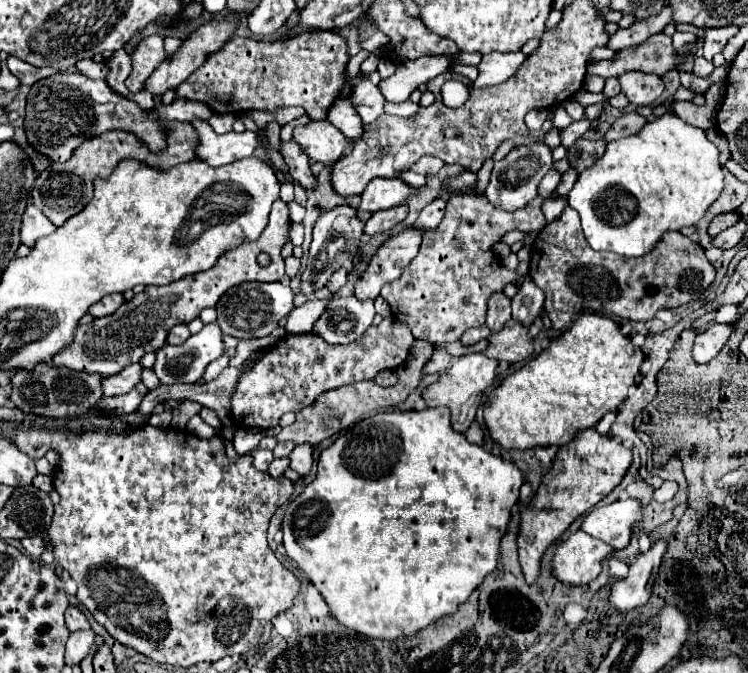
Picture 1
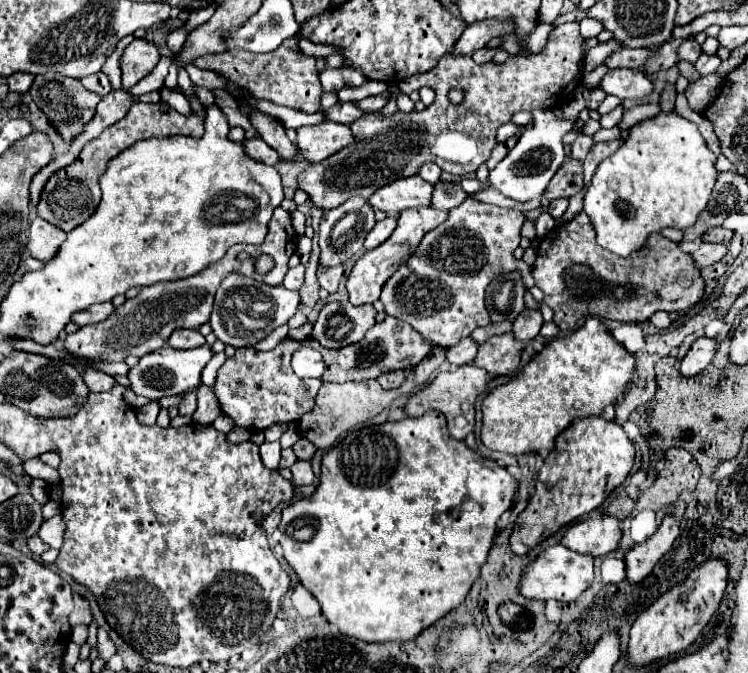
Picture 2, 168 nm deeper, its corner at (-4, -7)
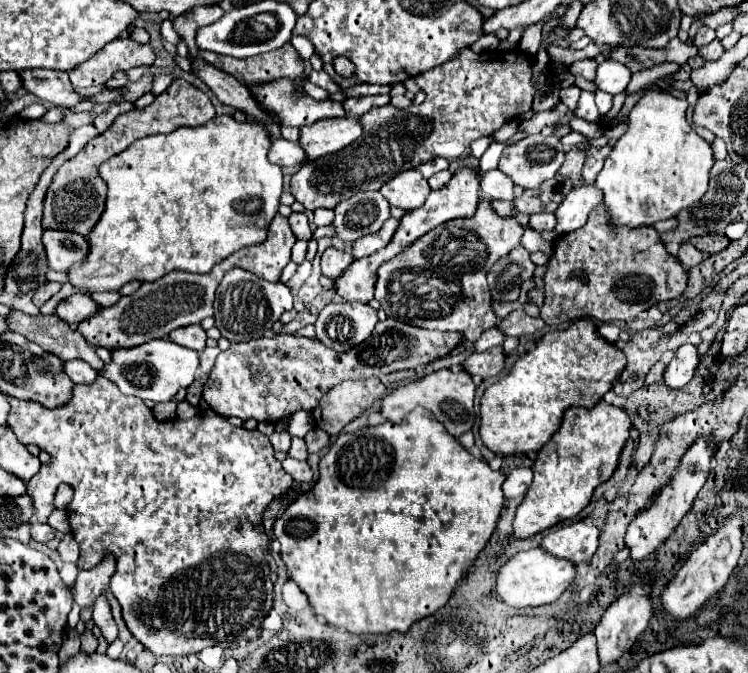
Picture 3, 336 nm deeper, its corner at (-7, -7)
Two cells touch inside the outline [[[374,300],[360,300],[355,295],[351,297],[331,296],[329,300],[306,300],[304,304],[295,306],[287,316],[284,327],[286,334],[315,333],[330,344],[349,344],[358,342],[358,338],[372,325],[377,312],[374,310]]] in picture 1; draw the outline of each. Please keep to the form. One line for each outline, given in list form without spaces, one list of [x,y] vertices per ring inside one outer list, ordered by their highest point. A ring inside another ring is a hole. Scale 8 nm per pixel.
[[[334,295],[324,314],[316,320],[313,333],[330,344],[358,342],[374,321],[377,314],[374,307],[372,299]]]
[[[333,297],[329,300],[306,300],[304,304],[295,306],[287,316],[287,322],[284,327],[286,334],[305,334],[312,333],[314,325],[319,316],[324,314],[328,302],[332,302]]]

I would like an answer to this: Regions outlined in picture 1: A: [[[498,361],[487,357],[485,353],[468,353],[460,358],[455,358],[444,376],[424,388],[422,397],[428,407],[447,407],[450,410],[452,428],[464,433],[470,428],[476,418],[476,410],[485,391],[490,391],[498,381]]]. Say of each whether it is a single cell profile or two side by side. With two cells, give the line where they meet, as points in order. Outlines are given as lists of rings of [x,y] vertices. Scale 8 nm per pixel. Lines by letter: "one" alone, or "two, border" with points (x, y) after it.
A: one

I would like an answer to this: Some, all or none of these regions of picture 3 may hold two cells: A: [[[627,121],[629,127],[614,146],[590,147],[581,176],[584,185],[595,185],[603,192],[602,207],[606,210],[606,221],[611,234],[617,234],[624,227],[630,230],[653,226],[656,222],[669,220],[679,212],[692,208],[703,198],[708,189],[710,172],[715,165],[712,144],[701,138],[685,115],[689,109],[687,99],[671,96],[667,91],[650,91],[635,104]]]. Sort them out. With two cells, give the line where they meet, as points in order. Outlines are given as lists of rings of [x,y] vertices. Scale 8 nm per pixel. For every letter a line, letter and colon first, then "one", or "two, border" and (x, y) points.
A: two, border (612, 146), (611, 151), (604, 159), (602, 168), (596, 175), (594, 184)

